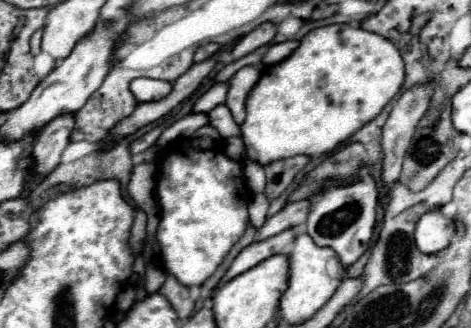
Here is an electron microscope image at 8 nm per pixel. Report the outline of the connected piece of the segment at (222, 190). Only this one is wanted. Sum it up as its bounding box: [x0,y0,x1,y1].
[156,140,250,286]

